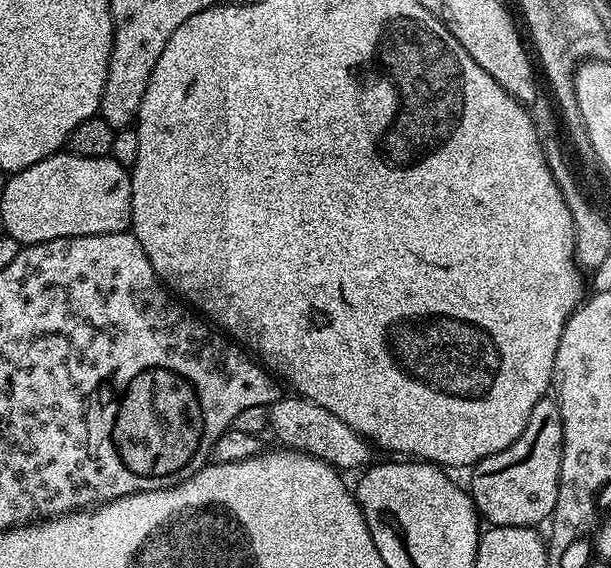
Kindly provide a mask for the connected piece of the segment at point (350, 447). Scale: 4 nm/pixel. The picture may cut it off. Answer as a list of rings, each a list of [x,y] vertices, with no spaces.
[[[284,394],[280,399],[272,401],[270,432],[284,443],[281,445],[285,449],[316,456],[337,470],[345,470],[344,468],[360,470],[369,463],[369,441],[361,438],[354,430],[350,430],[350,426],[346,426],[342,418],[330,414],[330,410],[318,406],[312,400],[305,400],[299,394]]]

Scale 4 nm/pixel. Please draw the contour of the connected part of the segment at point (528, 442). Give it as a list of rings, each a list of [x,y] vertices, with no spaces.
[[[552,398],[539,400],[530,414],[530,422],[526,422],[526,430],[522,430],[506,450],[498,450],[498,454],[482,458],[471,469],[470,495],[476,503],[477,513],[497,528],[536,528],[543,520],[545,523],[558,502],[563,445],[559,406]]]

